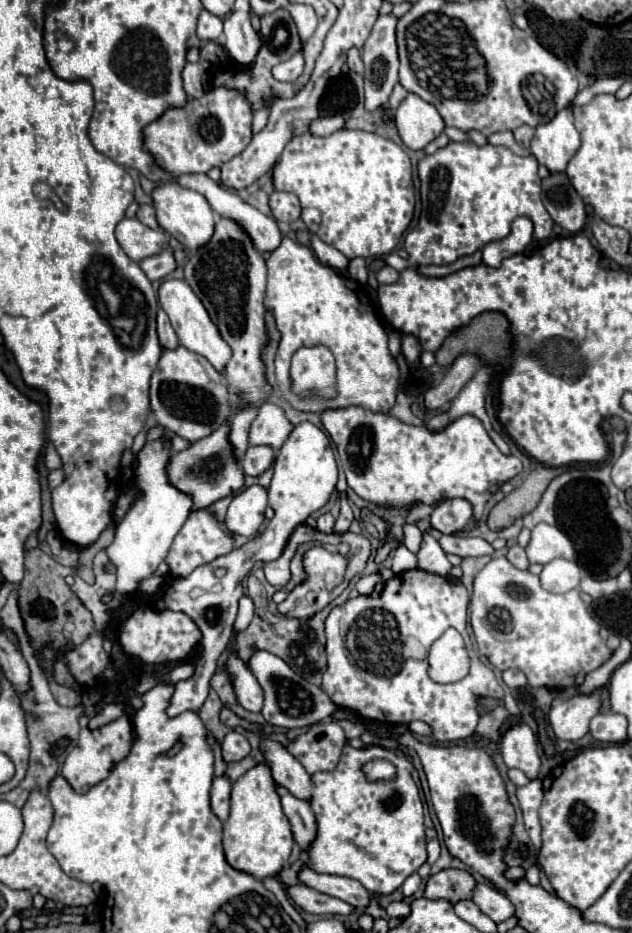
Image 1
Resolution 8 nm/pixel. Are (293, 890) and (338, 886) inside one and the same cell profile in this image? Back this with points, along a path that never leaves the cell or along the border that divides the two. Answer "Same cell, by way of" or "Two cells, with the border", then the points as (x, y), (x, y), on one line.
Two cells, with the border (302, 884), (307, 885), (310, 889), (314, 889), (314, 891), (341, 899), (355, 908)

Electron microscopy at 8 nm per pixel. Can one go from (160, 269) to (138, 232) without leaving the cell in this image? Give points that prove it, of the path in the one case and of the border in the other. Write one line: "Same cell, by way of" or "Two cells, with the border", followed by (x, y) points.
Two cells, with the border (139, 263), (142, 259), (146, 259), (146, 257), (157, 255), (169, 244)

